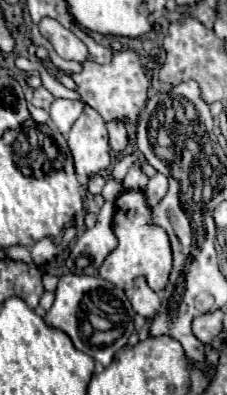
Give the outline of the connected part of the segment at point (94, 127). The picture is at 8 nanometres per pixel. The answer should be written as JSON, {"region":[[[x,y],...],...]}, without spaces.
{"region":[[[88,104],[68,134],[68,148],[78,176],[92,176],[110,166],[106,122]]]}

